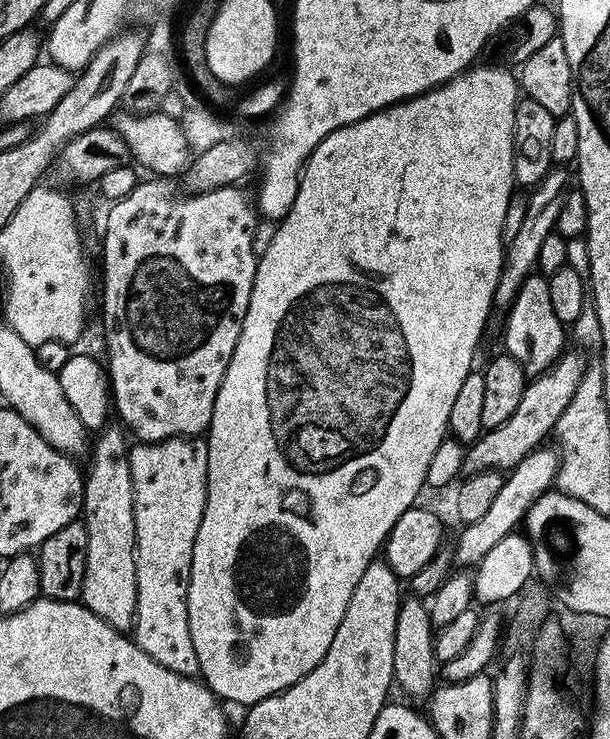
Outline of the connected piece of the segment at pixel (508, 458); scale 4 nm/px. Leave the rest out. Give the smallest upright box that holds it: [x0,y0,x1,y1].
[464,354,582,473]

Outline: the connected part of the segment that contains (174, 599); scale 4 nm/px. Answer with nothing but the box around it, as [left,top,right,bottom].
[127,438,208,678]

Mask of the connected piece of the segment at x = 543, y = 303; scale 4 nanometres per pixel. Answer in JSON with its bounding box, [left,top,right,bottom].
[504,274,566,373]

